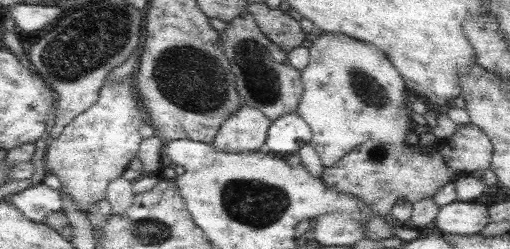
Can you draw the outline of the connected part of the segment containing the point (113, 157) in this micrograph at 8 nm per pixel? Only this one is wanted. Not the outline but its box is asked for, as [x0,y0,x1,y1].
[43,73,146,212]

